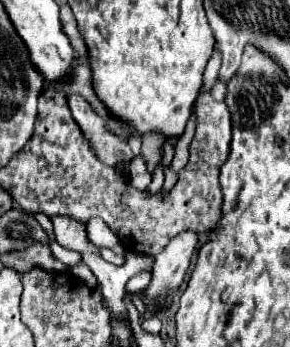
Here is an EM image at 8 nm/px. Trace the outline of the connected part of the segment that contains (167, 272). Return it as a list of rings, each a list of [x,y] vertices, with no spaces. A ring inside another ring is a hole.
[[[185,232],[173,238],[161,254],[155,256],[153,280],[145,290],[147,310],[159,310],[171,306],[175,292],[179,290],[185,272],[191,264],[191,256],[197,248],[197,234]]]

